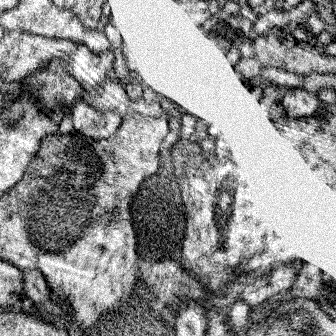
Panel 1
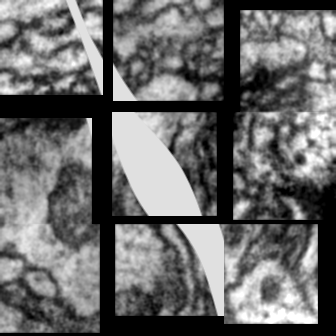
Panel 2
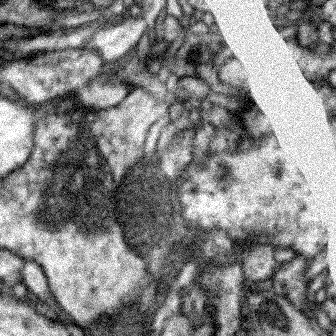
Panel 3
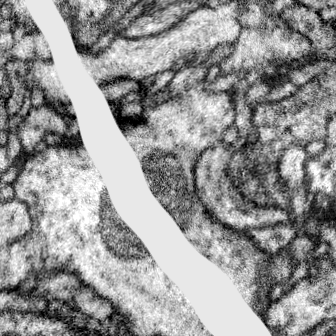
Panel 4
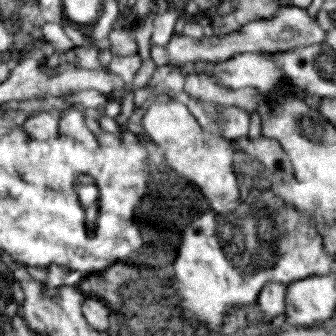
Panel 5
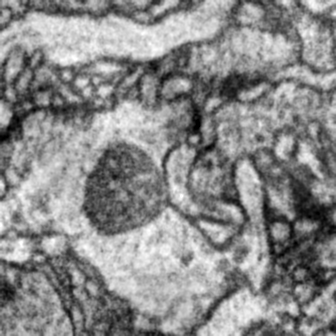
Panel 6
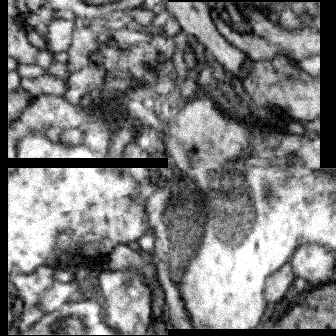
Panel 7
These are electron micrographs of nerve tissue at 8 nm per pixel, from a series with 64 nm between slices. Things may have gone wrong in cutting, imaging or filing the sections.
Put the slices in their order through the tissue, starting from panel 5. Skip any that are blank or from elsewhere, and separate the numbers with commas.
5, 1, 3, 7, 2, 4, 6

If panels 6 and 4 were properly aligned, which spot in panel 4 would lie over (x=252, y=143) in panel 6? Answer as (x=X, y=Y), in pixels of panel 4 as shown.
(x=304, y=136)

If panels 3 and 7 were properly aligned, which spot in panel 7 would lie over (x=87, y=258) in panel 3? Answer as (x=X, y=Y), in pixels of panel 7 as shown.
(x=240, y=264)

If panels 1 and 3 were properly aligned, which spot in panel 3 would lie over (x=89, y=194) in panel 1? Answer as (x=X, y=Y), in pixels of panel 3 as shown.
(x=76, y=186)

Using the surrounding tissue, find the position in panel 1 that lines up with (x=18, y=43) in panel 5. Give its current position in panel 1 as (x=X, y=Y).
(x=324, y=17)

